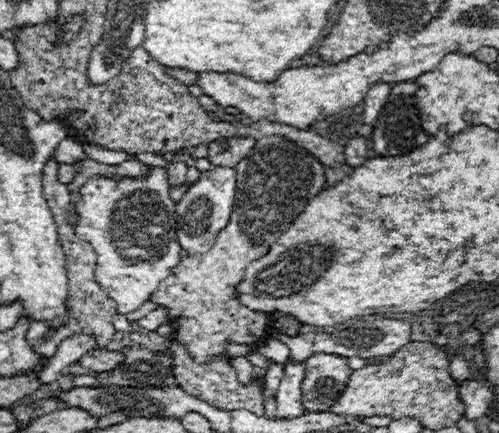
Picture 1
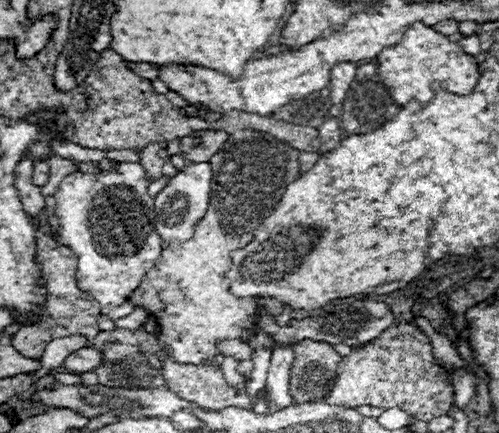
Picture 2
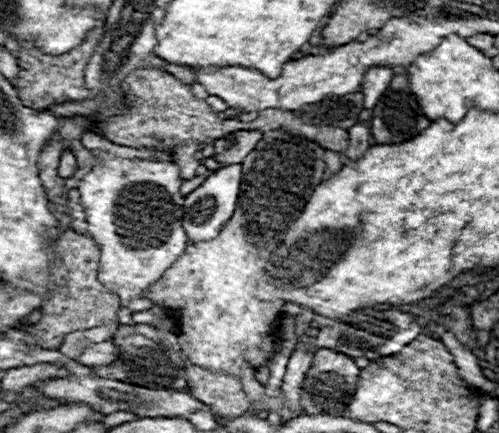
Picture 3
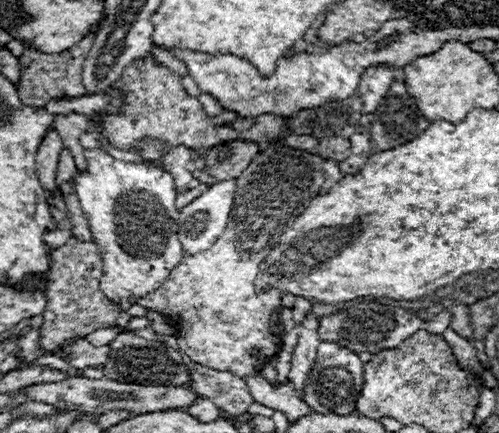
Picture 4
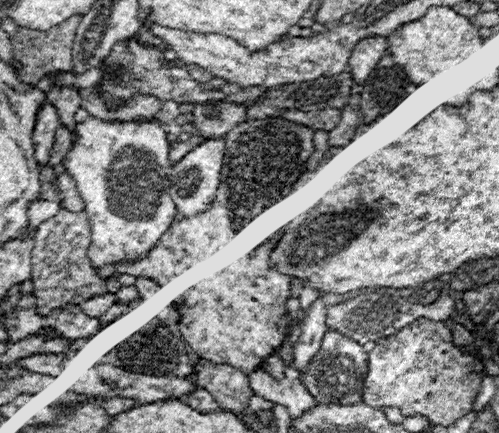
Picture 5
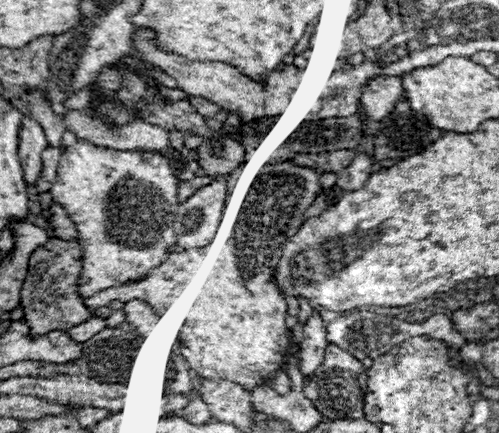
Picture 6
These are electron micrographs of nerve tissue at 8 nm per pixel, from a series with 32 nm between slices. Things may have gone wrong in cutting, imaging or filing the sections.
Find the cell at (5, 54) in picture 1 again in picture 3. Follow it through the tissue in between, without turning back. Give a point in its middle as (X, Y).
(2, 61)

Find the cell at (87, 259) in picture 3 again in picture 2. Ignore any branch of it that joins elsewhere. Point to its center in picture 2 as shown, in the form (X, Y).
(69, 313)

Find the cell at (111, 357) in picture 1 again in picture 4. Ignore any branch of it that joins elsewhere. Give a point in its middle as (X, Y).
(84, 356)

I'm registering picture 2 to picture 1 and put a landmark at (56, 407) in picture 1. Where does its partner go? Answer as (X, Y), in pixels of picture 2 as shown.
(47, 407)

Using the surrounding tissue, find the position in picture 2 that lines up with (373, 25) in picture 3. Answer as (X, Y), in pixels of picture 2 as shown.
(336, 20)

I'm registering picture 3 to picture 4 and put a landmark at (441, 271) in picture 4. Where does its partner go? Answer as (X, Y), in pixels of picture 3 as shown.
(440, 270)

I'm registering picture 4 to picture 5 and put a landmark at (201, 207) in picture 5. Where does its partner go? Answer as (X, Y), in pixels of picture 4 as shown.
(207, 245)

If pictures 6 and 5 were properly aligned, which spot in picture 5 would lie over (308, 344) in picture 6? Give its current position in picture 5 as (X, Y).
(307, 326)

